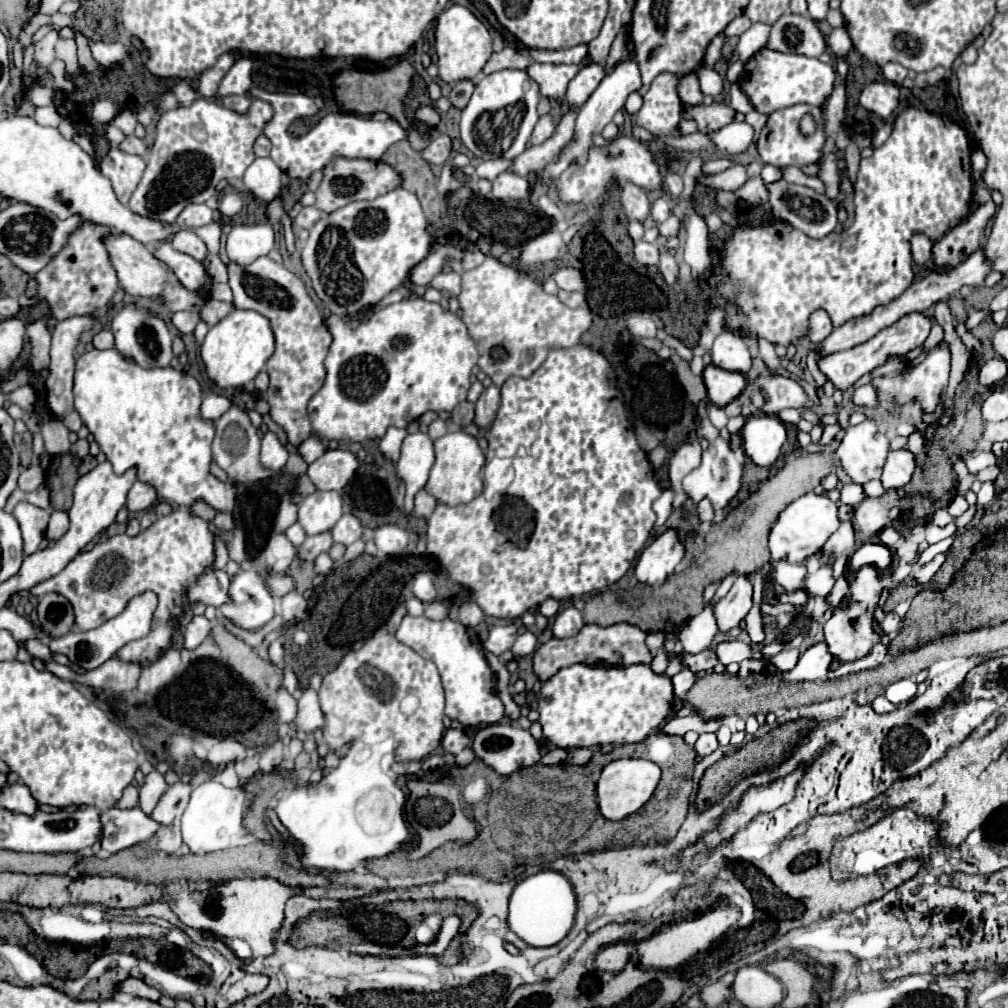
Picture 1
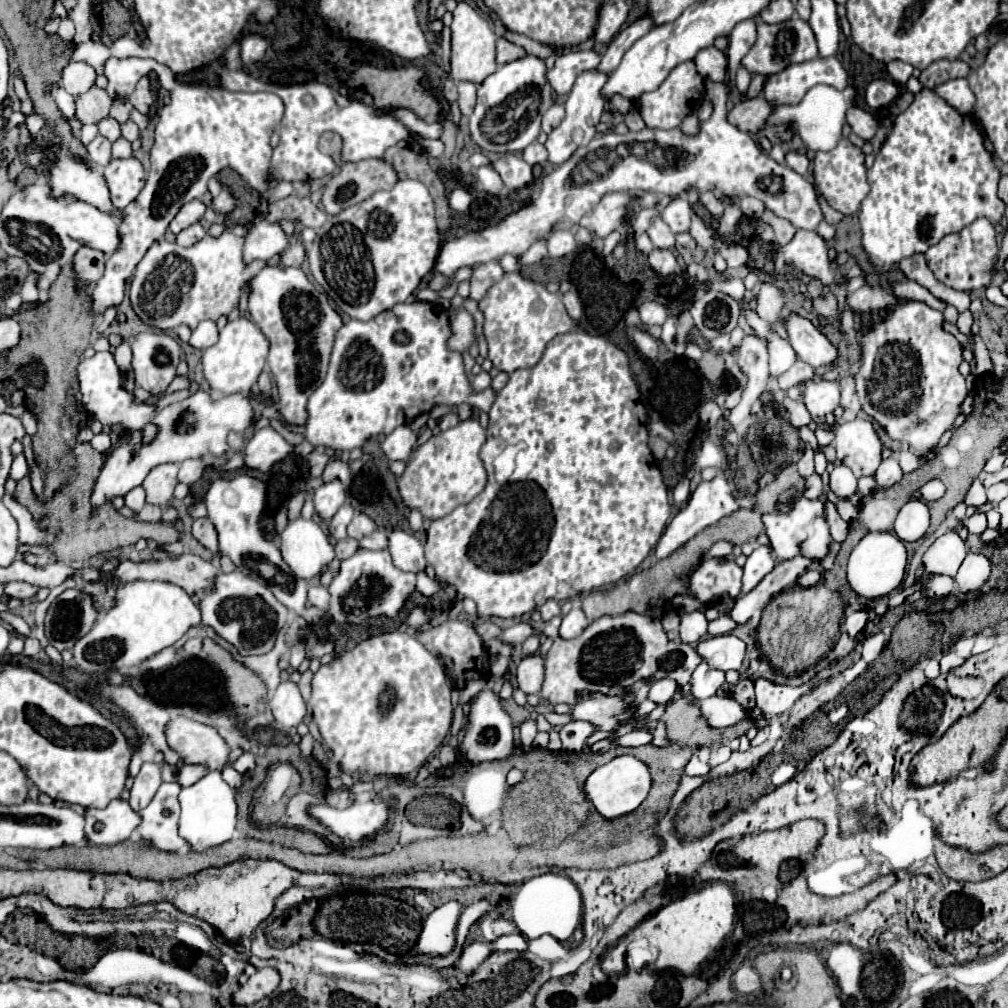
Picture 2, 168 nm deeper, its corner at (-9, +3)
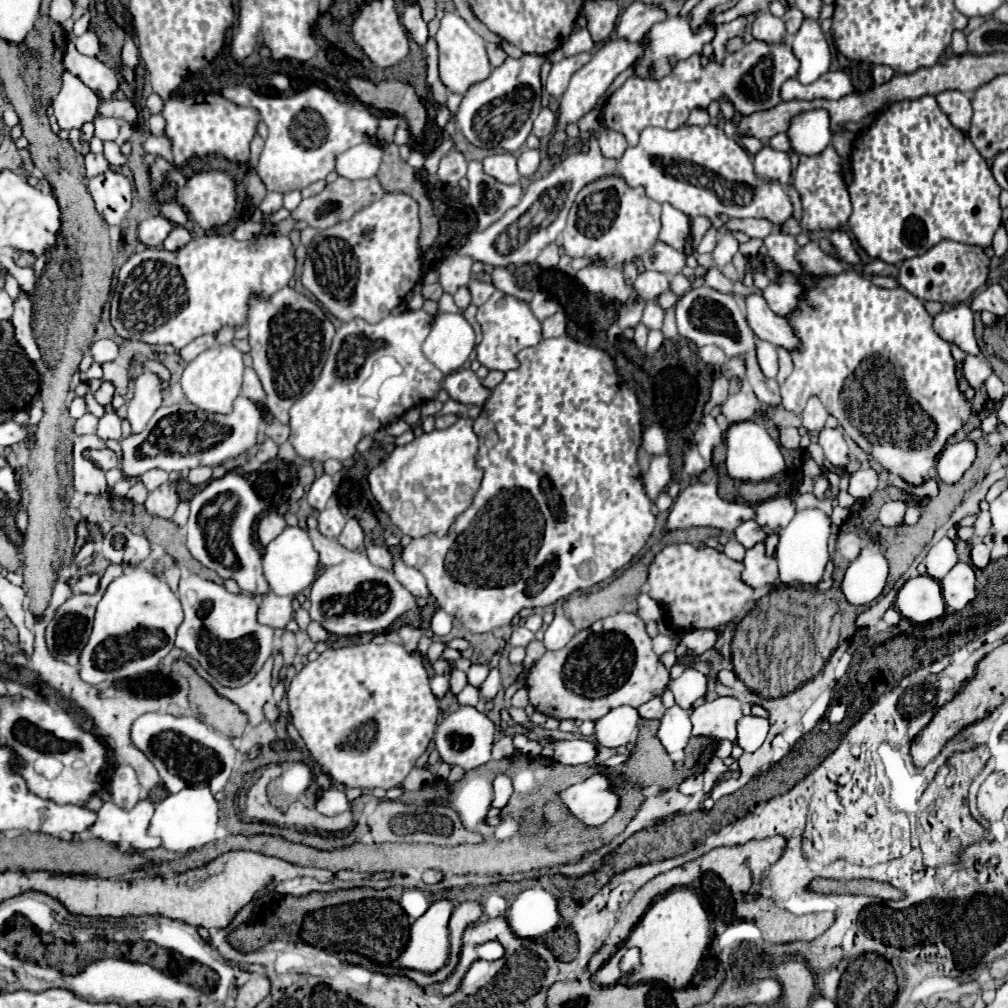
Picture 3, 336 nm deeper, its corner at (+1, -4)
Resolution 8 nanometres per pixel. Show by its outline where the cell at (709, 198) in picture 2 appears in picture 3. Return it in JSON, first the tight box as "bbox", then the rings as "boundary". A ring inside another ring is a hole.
{"bbox":[726,219,772,239],"boundary":[[[728,219],[726,221],[726,229],[728,229],[728,223],[732,223],[730,225],[732,231],[742,231],[748,237],[764,239],[772,231],[772,225],[766,219],[758,219],[758,221],[756,219]]]}

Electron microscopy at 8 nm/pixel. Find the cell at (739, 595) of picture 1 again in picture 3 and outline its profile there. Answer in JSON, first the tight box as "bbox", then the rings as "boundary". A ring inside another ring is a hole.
{"bbox":[742,543,778,587],"boundary":[[[758,543],[746,551],[742,581],[750,587],[766,587],[778,579],[778,565],[774,557],[766,557],[764,545]]]}

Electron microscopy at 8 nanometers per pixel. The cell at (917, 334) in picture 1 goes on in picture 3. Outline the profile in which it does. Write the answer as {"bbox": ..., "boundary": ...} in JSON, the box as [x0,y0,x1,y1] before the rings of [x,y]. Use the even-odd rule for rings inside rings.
{"bbox":[746,293,800,353],"boundary":[[[752,293],[746,297],[746,319],[750,329],[756,333],[756,337],[766,339],[776,347],[784,347],[790,353],[800,349],[800,339],[790,319],[770,311],[762,295]]]}

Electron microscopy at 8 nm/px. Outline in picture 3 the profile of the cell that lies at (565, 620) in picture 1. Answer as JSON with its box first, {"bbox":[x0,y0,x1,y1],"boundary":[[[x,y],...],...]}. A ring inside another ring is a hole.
{"bbox":[544,613,576,649],"boundary":[[[556,613],[554,621],[546,627],[544,645],[546,649],[562,649],[574,635],[576,635],[576,627],[572,625],[572,621],[562,613]]]}

